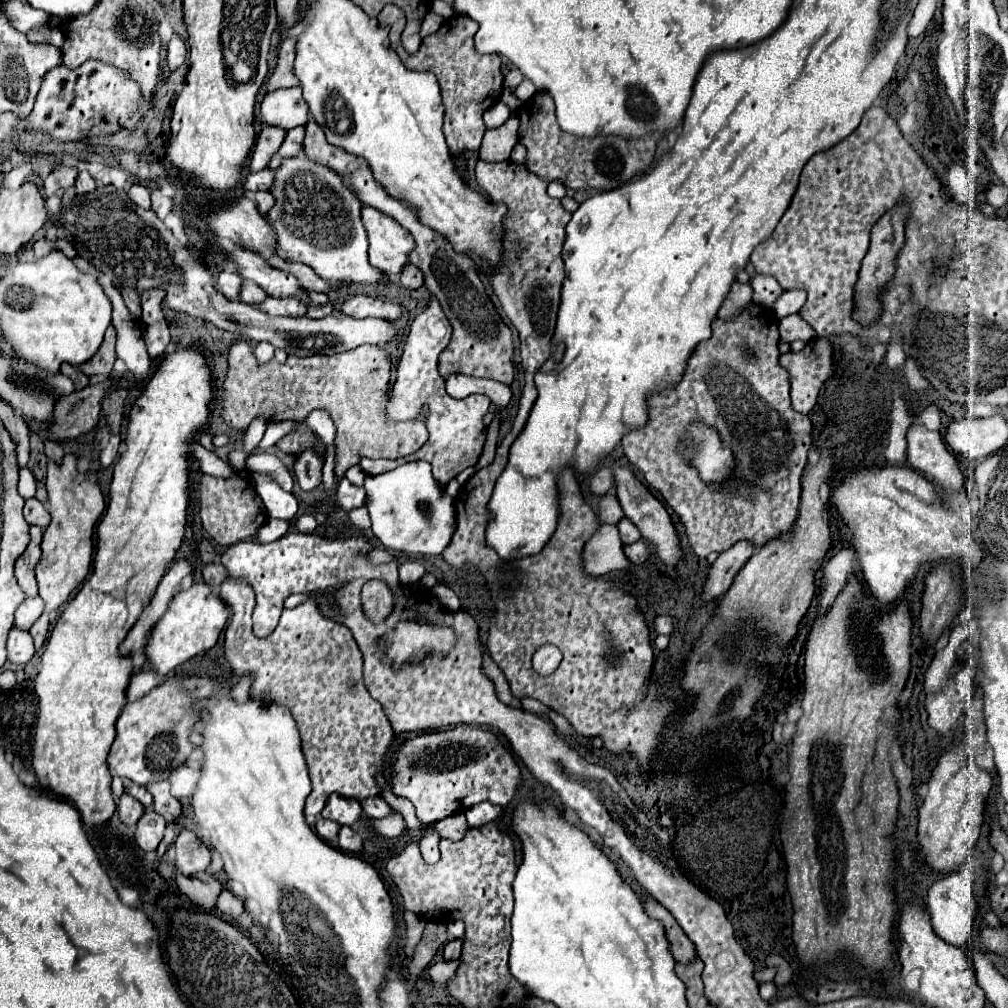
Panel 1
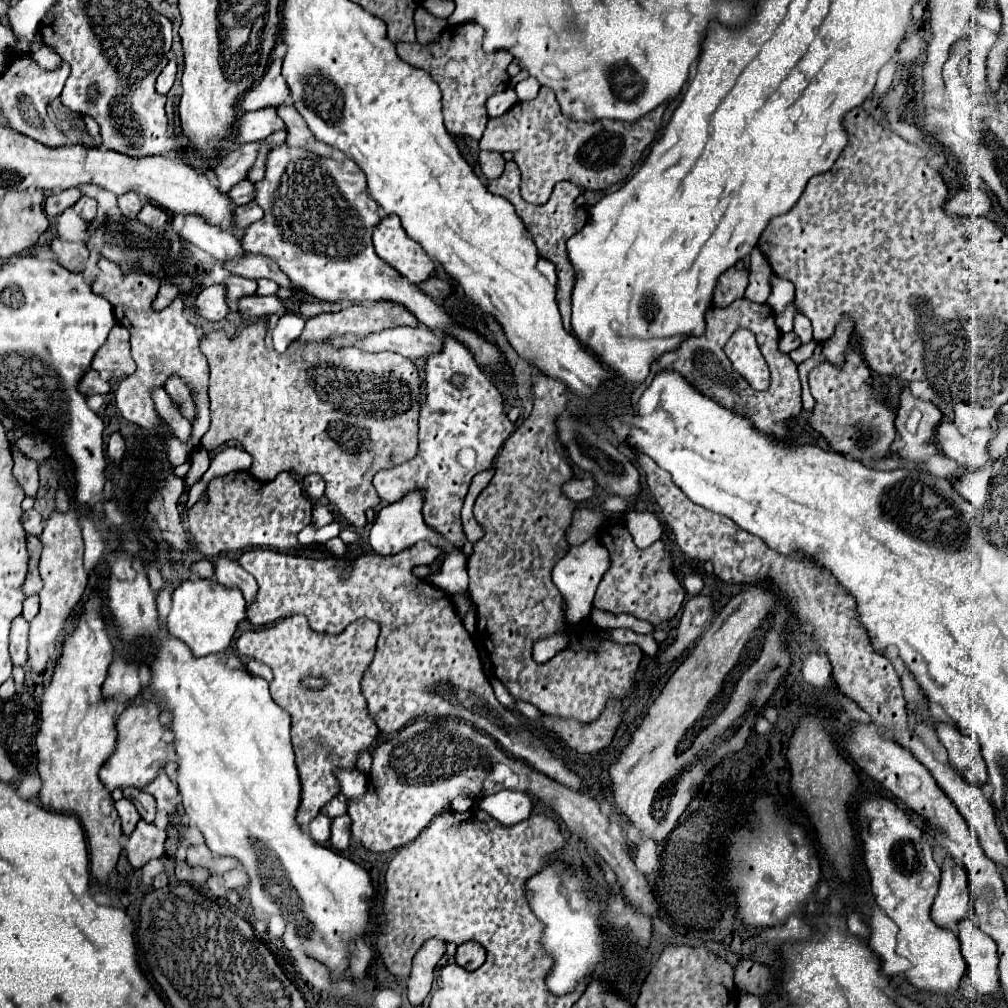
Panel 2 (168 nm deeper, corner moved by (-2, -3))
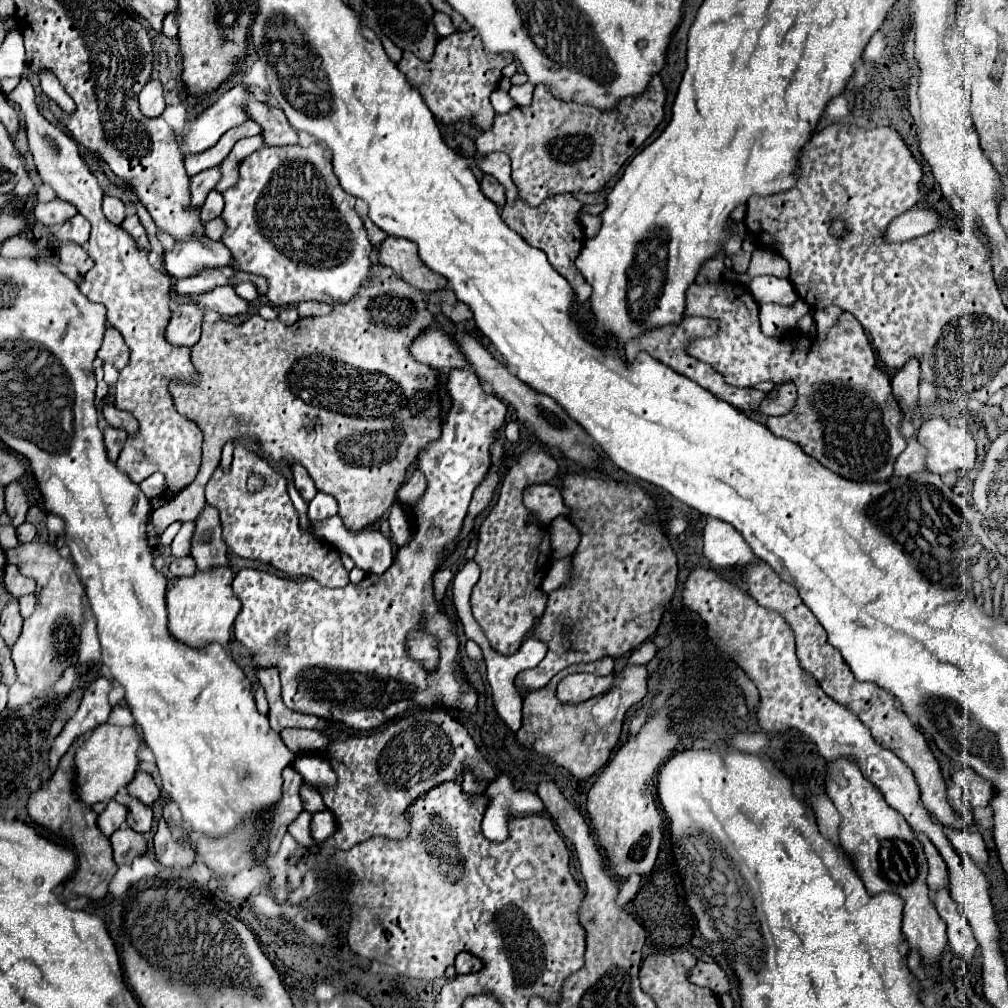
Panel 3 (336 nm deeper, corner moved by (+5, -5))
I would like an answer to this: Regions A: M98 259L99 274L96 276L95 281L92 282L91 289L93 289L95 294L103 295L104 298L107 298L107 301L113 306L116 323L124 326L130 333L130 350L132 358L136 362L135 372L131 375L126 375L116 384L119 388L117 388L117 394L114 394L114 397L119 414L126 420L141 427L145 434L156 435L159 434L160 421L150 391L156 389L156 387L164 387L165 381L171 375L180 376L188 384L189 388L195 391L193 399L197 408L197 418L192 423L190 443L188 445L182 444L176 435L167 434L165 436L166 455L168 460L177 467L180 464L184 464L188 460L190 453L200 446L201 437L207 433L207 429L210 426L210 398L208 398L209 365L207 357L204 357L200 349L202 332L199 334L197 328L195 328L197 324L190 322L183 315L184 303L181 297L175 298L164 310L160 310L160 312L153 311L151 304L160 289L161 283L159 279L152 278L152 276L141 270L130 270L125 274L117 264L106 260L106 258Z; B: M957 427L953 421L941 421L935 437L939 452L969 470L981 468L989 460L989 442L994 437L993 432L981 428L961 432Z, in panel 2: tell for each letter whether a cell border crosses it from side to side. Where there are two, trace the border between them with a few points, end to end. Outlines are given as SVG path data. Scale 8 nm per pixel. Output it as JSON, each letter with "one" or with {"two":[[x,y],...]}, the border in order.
{"A":"one","B":"one"}

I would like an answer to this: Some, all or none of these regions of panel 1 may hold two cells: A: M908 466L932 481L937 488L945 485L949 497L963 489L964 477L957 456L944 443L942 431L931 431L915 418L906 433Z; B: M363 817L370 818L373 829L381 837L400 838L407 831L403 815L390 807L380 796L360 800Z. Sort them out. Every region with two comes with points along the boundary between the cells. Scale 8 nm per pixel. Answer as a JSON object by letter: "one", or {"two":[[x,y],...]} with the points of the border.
{"A":"one","B":{"two":[[392,808],[390,814],[371,821]]}}

